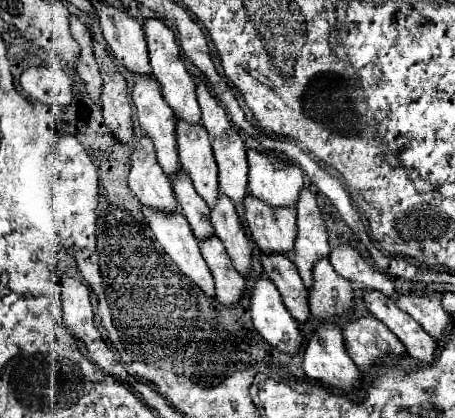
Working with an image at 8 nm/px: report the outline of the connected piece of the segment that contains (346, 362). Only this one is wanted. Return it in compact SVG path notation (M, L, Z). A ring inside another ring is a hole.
M322 323L308 339L304 371L310 379L336 385L344 391L352 391L362 381L362 373L350 357L346 357L340 327L334 323Z

